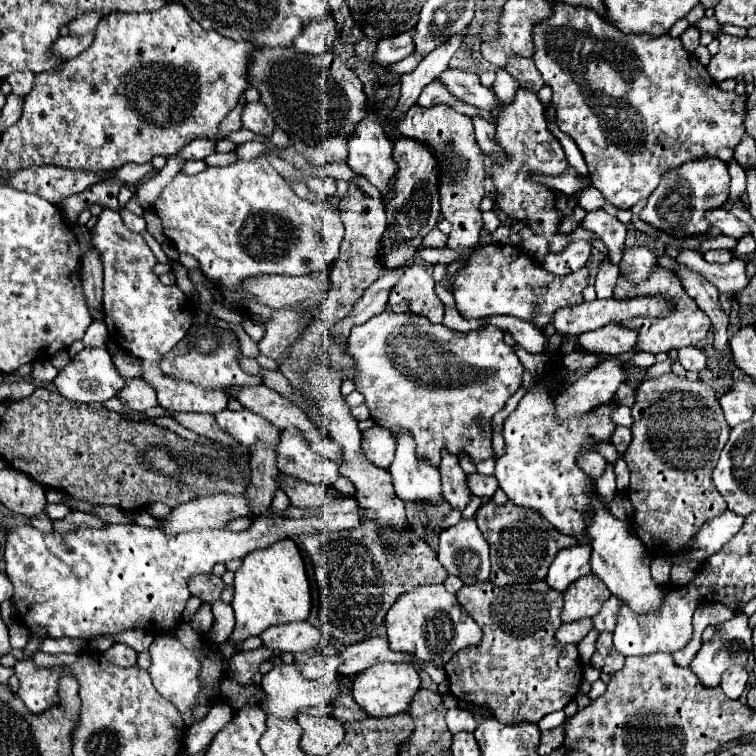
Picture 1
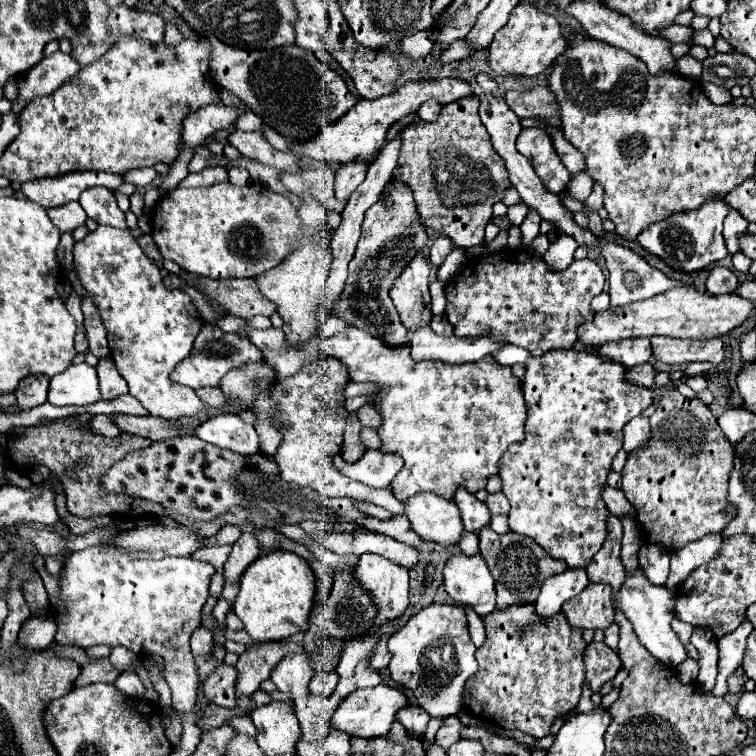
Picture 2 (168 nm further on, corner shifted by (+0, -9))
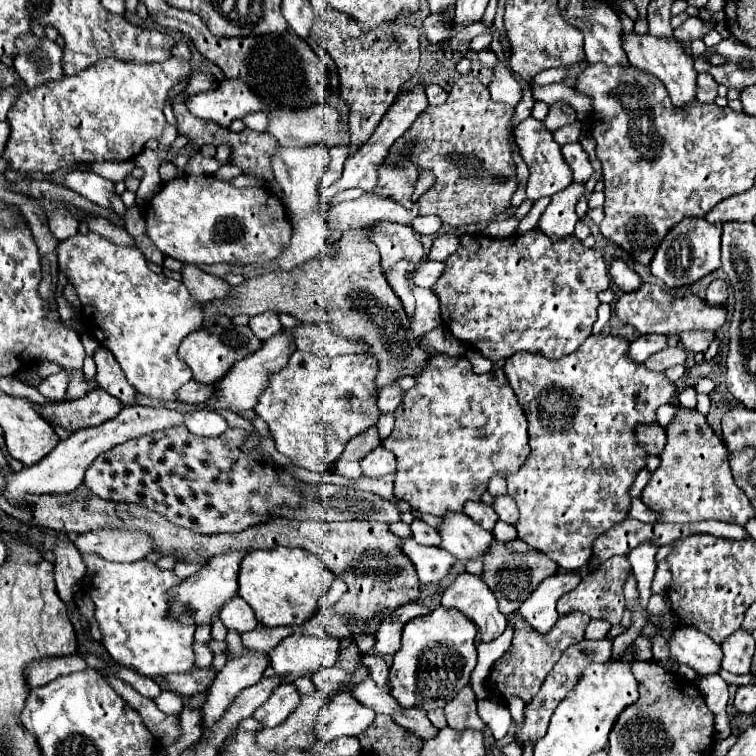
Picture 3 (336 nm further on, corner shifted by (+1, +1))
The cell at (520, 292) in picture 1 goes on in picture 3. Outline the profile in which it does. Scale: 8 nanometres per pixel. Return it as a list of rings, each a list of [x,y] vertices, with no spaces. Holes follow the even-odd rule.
[[[538,228],[506,239],[466,233],[461,236],[458,250],[444,264],[442,276],[432,286],[432,292],[440,300],[442,322],[454,338],[480,350],[492,362],[510,358],[516,352],[542,354],[544,358],[562,358],[576,352],[588,334],[592,334],[596,308],[600,306],[598,292],[610,286],[608,266],[600,252],[584,248],[576,236],[552,240]]]

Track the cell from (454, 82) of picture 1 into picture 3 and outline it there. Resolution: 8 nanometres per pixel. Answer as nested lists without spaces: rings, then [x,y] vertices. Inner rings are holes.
[[[316,104],[300,110],[270,112],[266,132],[272,134],[280,146],[310,146],[326,142],[340,130],[340,114],[328,104]]]

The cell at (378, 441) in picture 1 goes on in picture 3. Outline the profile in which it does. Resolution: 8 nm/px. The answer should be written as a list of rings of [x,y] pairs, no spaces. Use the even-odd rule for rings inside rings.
[[[378,446],[360,462],[360,466],[362,466],[364,476],[380,478],[380,476],[386,476],[396,470],[396,456],[390,450],[386,450],[384,446]]]

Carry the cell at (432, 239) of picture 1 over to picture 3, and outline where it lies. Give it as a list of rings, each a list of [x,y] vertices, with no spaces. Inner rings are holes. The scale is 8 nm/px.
[[[438,234],[434,238],[434,244],[428,252],[428,260],[438,260],[442,262],[444,258],[448,258],[448,254],[452,254],[452,250],[456,250],[456,246],[460,244],[460,238],[458,236],[452,236],[452,234]]]

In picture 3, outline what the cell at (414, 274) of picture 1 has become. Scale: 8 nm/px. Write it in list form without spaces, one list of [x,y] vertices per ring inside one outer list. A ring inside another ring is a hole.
[[[378,220],[372,222],[368,228],[370,228],[368,240],[376,244],[384,270],[392,268],[398,260],[408,260],[418,264],[424,258],[424,248],[410,226]]]

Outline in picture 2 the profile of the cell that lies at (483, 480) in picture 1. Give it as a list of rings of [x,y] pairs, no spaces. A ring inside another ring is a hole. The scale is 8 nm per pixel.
[[[503,492],[487,494],[485,506],[487,506],[489,512],[493,512],[493,514],[509,514],[509,500],[505,498]]]

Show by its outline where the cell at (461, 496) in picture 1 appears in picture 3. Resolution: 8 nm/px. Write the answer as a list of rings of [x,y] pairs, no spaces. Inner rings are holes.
[[[466,502],[464,514],[468,514],[476,524],[480,524],[484,530],[490,530],[490,532],[498,522],[498,514],[492,510],[492,506],[486,506],[484,502]]]

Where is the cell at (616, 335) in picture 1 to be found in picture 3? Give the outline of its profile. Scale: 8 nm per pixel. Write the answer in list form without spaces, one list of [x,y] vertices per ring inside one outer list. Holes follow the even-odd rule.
[[[644,334],[644,336],[638,336],[636,340],[630,342],[628,354],[632,360],[642,364],[646,358],[664,350],[666,346],[668,346],[668,338],[664,334]]]

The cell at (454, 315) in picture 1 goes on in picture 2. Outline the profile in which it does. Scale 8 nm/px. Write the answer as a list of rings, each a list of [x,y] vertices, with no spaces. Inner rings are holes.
[[[439,314],[431,320],[431,330],[439,336],[445,336],[445,338],[451,338],[455,336],[455,326],[445,318],[445,314]]]

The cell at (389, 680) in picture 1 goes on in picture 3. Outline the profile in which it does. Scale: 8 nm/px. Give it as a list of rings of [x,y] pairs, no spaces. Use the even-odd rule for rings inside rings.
[[[348,692],[338,694],[322,706],[314,722],[314,734],[320,742],[332,742],[340,736],[360,736],[376,718],[376,712],[360,706]]]

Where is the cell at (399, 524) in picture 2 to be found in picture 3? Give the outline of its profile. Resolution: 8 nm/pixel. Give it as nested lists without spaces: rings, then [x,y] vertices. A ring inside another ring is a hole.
[[[414,520],[412,522],[412,532],[414,532],[414,540],[418,544],[426,544],[426,546],[440,546],[440,534],[436,528],[428,526],[422,520]]]

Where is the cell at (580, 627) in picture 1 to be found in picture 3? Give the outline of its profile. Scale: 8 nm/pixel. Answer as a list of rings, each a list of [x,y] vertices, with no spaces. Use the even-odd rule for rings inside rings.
[[[590,620],[588,628],[586,628],[586,638],[588,640],[602,640],[602,638],[606,638],[608,630],[610,630],[610,624],[606,620]]]

